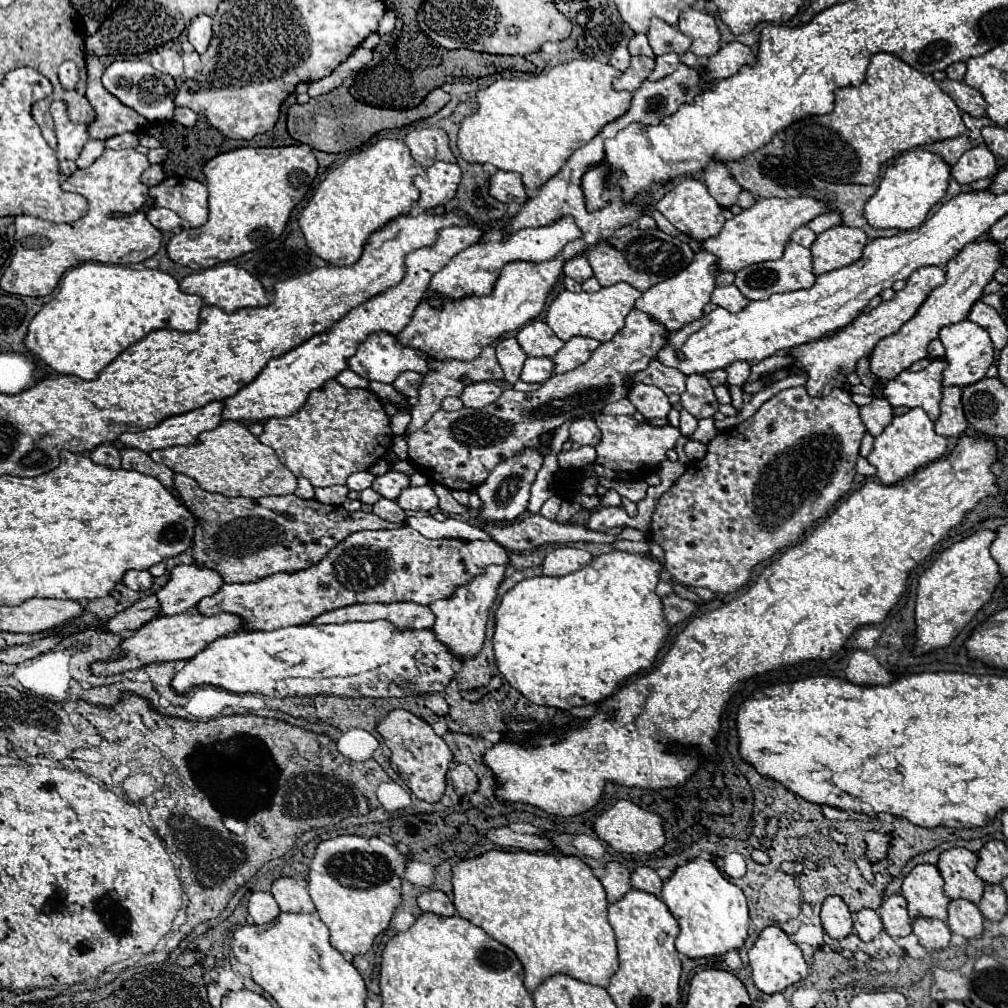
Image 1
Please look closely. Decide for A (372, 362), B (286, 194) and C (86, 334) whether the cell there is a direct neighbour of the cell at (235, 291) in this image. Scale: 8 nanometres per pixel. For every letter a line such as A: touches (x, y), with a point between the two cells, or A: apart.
A: apart
B: touches (209, 267)
C: touches (190, 293)

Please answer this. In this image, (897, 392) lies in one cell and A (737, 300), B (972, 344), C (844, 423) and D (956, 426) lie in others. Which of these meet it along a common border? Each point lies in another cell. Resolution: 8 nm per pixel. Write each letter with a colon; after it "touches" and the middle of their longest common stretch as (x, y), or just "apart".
A: apart
B: touches (942, 372)
C: apart
D: touches (939, 404)

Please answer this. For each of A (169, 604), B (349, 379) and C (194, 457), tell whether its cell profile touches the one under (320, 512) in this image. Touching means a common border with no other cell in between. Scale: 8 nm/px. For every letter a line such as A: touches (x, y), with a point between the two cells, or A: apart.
A: touches (211, 570)
B: apart
C: touches (227, 495)

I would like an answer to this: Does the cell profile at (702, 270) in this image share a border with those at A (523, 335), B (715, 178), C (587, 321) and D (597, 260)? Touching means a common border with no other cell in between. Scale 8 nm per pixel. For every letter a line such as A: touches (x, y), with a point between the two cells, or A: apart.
A: apart
B: apart
C: touches (636, 300)
D: touches (670, 277)

